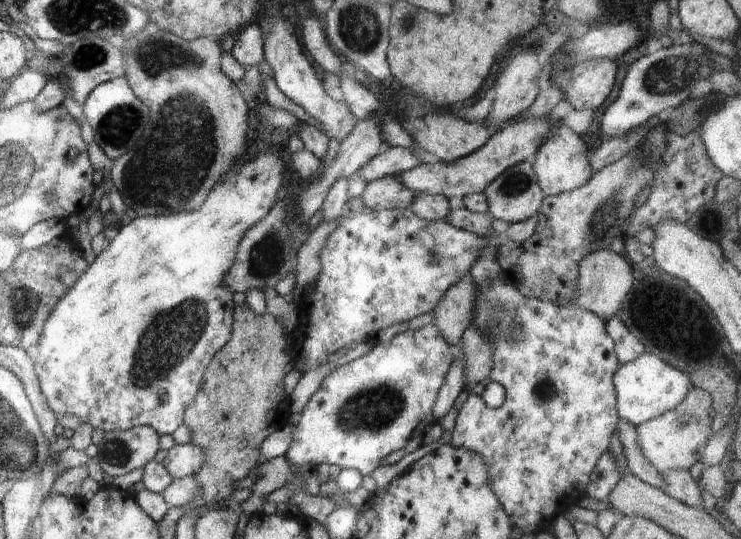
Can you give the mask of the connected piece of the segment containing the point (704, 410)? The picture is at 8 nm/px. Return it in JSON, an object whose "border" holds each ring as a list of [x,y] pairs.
{"border":[[[693,386],[676,408],[671,408],[666,414],[647,420],[636,427],[640,450],[658,473],[662,475],[670,468],[689,470],[692,464],[699,460],[702,450],[706,448],[713,434],[711,429],[713,407],[714,400],[710,393]]]}

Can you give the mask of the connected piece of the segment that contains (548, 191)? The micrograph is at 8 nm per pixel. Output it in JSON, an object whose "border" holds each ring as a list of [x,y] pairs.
{"border":[[[558,119],[552,134],[540,144],[538,152],[531,159],[534,172],[545,196],[572,192],[575,188],[588,182],[593,175],[590,162],[588,162],[590,153],[582,137],[572,132],[564,122]]]}

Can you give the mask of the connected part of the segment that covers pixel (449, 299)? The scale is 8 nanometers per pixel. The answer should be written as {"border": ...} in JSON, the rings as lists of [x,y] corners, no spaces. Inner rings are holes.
{"border":[[[471,279],[453,284],[435,306],[436,328],[450,347],[458,348],[464,330],[474,318],[474,282]]]}

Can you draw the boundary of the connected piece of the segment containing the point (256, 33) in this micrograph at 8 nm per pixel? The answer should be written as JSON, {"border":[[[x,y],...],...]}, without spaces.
{"border":[[[256,22],[244,28],[234,39],[231,54],[246,69],[265,60],[263,32]]]}

